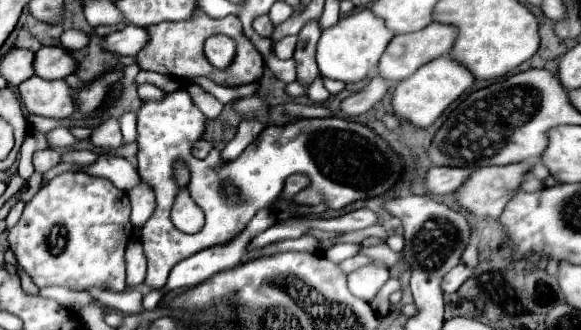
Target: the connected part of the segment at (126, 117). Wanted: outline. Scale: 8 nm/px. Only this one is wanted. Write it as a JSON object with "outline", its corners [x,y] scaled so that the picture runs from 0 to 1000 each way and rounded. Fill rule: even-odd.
{"outline":[[[210,345],[207,352],[207,382],[213,406],[213,430],[231,430],[234,424],[234,345]]]}

